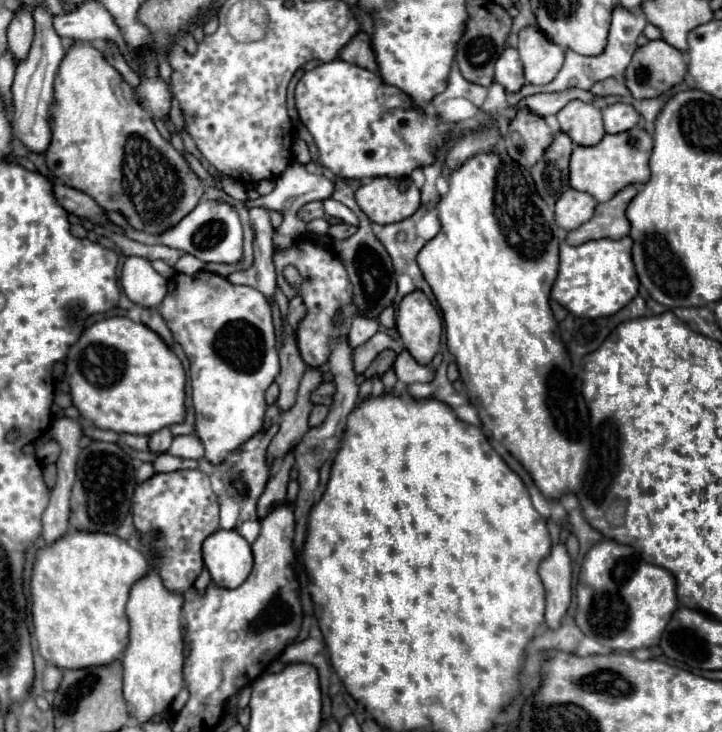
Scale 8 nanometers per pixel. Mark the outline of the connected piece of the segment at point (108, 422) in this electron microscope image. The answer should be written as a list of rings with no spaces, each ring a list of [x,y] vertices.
[[[110,317],[94,323],[82,333],[76,345],[70,347],[66,361],[66,381],[70,383],[72,403],[84,419],[90,419],[100,429],[132,435],[152,435],[164,427],[172,427],[186,419],[186,371],[176,353],[160,335],[144,323],[128,317]]]

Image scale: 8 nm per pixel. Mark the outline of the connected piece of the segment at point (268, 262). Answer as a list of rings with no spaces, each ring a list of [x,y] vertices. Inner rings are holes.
[[[250,209],[250,227],[254,229],[254,265],[246,271],[238,271],[230,281],[258,289],[272,303],[276,295],[276,273],[272,263],[274,227],[270,223],[268,209]]]

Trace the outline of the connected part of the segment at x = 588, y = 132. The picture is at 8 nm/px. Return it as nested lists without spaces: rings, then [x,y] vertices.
[[[572,101],[558,115],[560,131],[566,133],[576,145],[592,147],[606,135],[602,125],[602,113],[592,103]]]

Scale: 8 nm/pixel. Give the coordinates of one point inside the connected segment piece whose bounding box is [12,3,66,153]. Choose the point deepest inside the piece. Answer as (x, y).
(33, 89)

